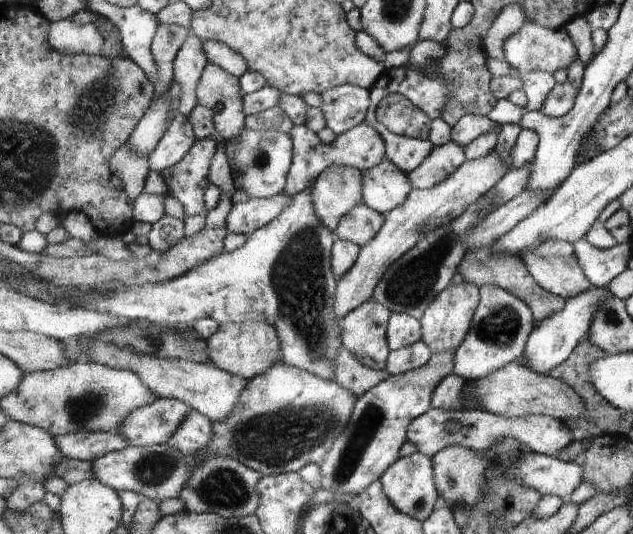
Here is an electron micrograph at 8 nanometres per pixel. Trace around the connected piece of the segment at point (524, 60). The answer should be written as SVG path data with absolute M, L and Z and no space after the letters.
M526 21L519 33L515 33L513 37L507 39L505 57L515 69L519 69L523 73L543 71L543 73L553 75L559 70L568 73L578 55L577 47L575 47L575 43L573 43L573 39L565 27L553 31L553 29L541 27L537 21Z

